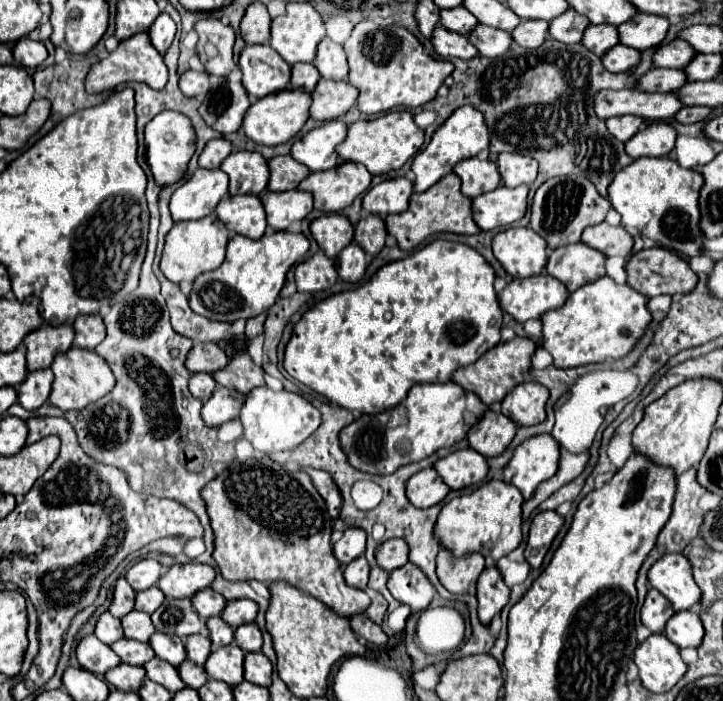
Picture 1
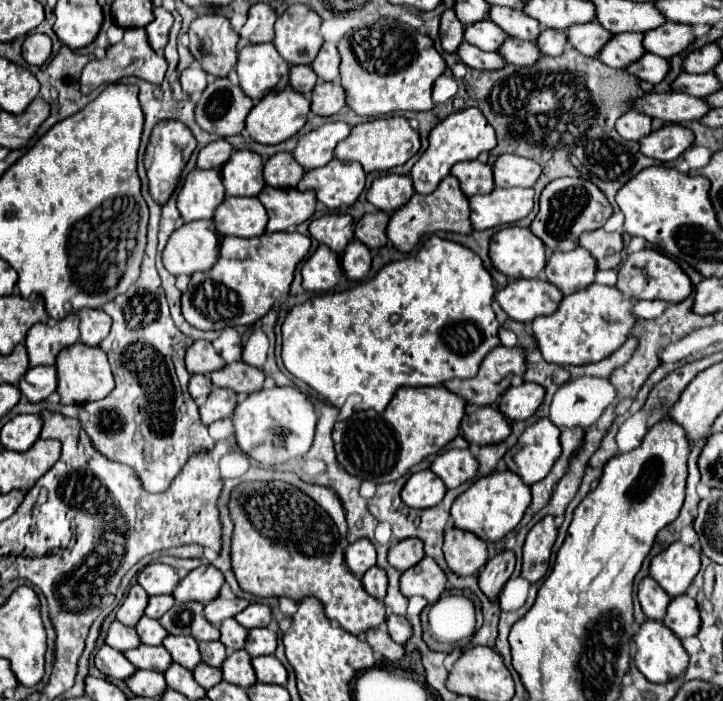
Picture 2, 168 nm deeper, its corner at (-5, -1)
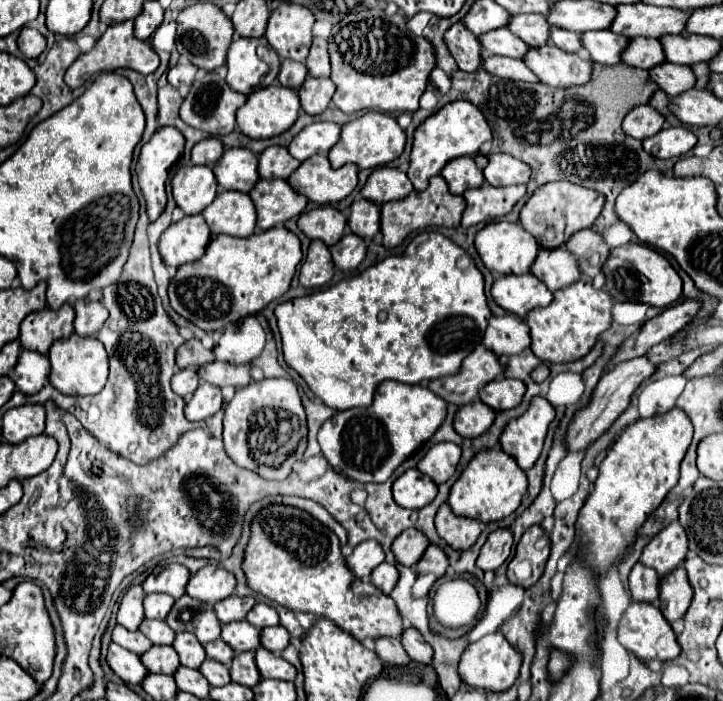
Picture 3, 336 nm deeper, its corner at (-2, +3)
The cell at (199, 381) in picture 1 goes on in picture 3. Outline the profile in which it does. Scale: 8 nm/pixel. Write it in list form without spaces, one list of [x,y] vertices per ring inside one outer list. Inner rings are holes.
[[[186,368],[186,370],[180,370],[176,372],[176,376],[172,378],[172,390],[176,394],[180,394],[182,398],[190,398],[196,388],[200,386],[200,378],[198,378],[198,372],[194,368]]]

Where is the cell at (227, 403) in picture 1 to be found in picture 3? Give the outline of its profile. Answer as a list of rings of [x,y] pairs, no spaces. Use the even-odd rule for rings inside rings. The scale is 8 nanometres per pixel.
[[[202,382],[198,386],[198,390],[192,394],[192,398],[186,402],[184,414],[192,422],[206,420],[222,408],[222,402],[224,402],[224,398],[222,398],[220,388],[208,384],[208,382]]]

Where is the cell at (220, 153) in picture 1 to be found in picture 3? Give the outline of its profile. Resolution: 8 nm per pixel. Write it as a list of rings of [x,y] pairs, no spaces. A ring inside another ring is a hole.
[[[206,138],[192,148],[192,164],[214,166],[224,154],[224,144],[218,138]]]

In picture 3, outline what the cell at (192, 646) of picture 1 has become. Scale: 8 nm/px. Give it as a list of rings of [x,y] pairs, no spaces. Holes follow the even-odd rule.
[[[214,640],[214,642],[208,642],[204,644],[204,650],[206,650],[206,656],[220,662],[220,664],[230,664],[232,658],[234,658],[234,650],[224,642],[224,640]]]

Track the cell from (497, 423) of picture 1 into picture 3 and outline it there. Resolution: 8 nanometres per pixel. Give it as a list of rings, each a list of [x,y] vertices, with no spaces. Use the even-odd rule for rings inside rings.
[[[476,400],[472,404],[460,406],[454,418],[454,428],[462,438],[478,438],[490,430],[494,424],[496,414],[484,402]]]

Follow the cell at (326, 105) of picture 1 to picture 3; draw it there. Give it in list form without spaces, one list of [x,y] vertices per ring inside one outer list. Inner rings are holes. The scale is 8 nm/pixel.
[[[312,76],[306,78],[298,90],[302,100],[302,110],[306,114],[322,114],[328,108],[334,90],[336,84],[330,78],[312,78]]]

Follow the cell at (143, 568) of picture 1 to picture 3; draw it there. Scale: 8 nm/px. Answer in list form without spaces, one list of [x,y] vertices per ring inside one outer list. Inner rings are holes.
[[[166,564],[160,572],[152,572],[142,582],[142,588],[146,594],[164,592],[164,594],[170,594],[172,598],[180,598],[184,594],[188,578],[190,578],[190,572],[182,564]]]

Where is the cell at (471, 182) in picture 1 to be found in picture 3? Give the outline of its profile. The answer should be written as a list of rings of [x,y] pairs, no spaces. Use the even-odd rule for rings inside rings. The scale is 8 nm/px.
[[[460,156],[450,160],[440,176],[448,182],[452,194],[464,194],[468,188],[480,188],[484,184],[484,174],[476,166],[472,156]]]

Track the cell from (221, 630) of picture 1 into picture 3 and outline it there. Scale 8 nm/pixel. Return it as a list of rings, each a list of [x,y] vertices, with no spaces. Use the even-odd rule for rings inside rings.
[[[246,620],[242,622],[228,622],[222,624],[222,640],[236,652],[246,652],[252,648],[260,646],[260,630],[248,624]]]

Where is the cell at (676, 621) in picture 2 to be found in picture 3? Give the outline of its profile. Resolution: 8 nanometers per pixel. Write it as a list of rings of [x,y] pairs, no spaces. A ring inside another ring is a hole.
[[[680,566],[676,572],[664,576],[660,580],[660,610],[664,618],[672,624],[682,620],[692,602],[692,586],[686,578],[684,568]]]

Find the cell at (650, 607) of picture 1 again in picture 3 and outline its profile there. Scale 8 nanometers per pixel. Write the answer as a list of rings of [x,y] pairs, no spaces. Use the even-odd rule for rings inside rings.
[[[638,562],[630,576],[628,576],[628,582],[630,582],[630,592],[632,592],[632,598],[634,602],[646,602],[646,604],[652,604],[658,600],[658,588],[660,588],[660,576],[656,574],[656,570],[644,566],[642,562]]]

